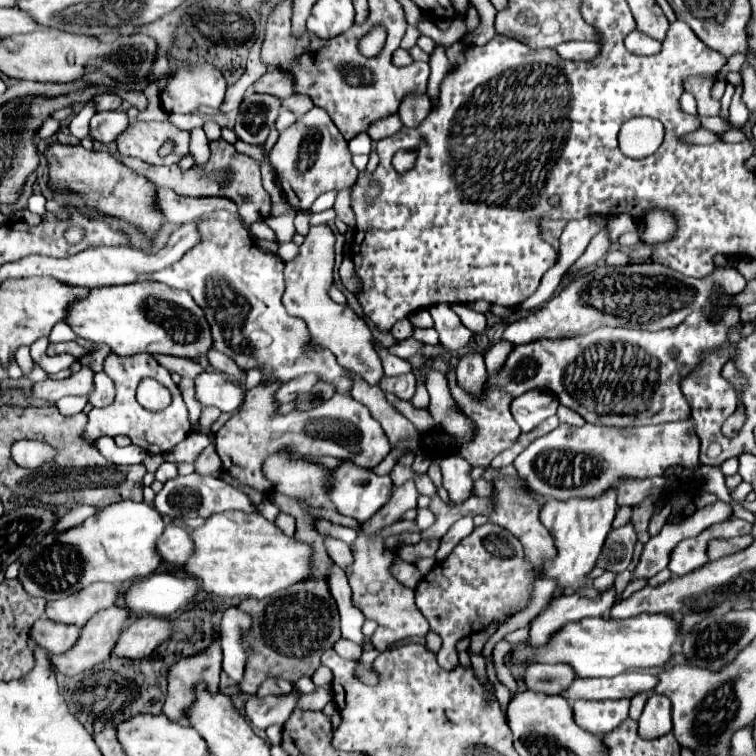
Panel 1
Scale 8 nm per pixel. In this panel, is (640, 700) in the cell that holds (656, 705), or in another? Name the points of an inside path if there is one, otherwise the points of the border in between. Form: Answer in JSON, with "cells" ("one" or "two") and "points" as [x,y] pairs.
{"cells":"two","points":[[638,721],[641,717],[641,714],[643,713],[643,710],[645,709],[645,704],[647,704],[647,700],[649,699],[650,695]]}

